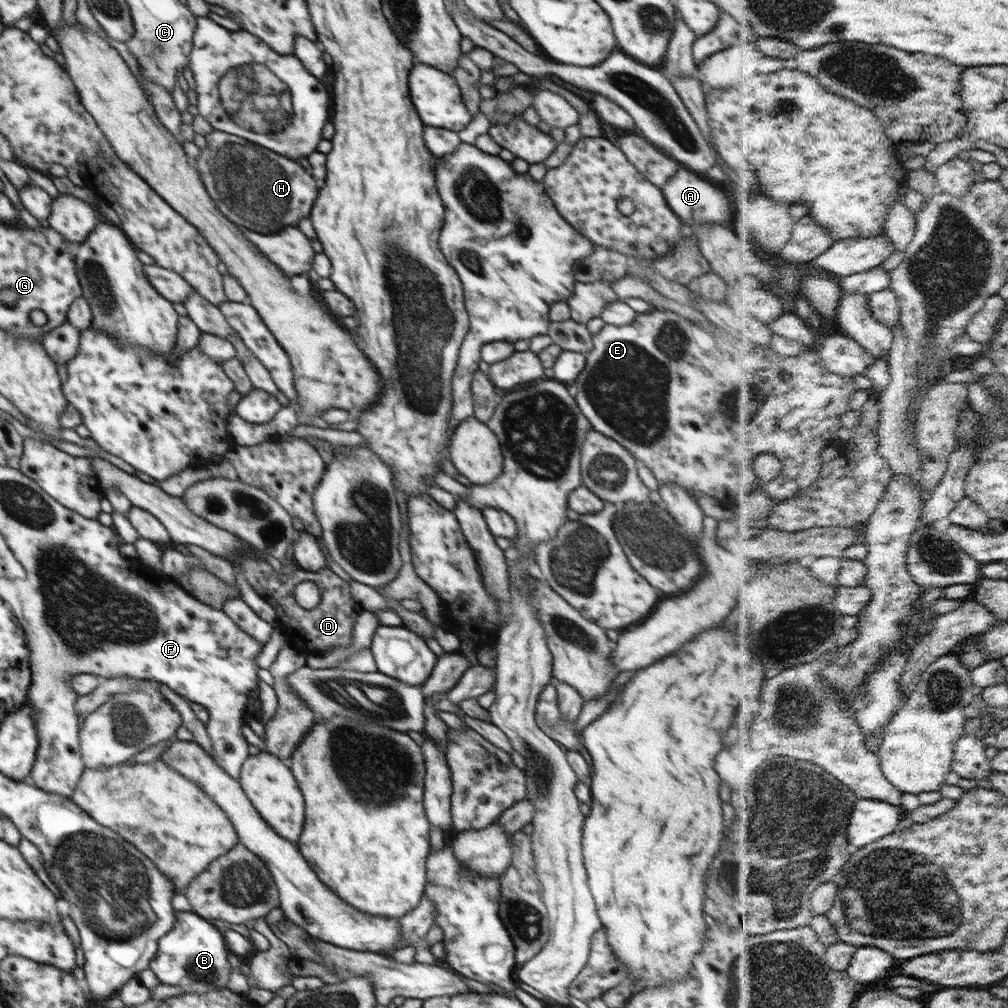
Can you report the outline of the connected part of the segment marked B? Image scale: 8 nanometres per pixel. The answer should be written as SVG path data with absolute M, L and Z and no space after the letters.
M178 910L175 911L173 928L159 940L157 955L149 962L149 969L162 984L180 986L186 994L204 994L227 988L231 969L227 951L222 930L216 928L211 920L192 911Z

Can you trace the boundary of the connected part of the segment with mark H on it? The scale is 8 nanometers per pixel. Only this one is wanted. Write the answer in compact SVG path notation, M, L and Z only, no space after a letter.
M216 129L205 139L206 147L196 158L201 182L216 209L234 225L272 236L288 226L297 227L302 218L309 217L321 182L316 181L298 162Z

